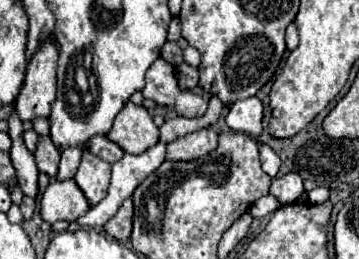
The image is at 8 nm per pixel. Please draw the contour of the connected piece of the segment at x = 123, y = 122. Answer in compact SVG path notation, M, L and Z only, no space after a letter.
M127 100L123 110L115 116L113 126L105 138L115 142L129 154L141 154L149 146L159 142L159 128L143 106Z

